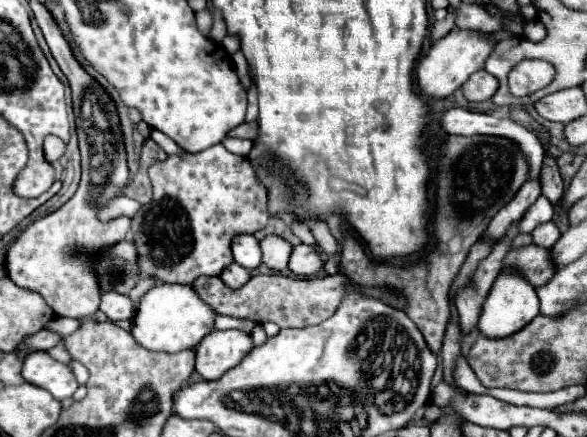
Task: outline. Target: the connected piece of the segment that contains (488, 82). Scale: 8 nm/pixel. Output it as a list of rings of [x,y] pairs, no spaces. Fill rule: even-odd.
[[[488,71],[474,73],[462,85],[462,93],[468,101],[488,101],[496,93],[496,89],[498,89],[498,81]]]

